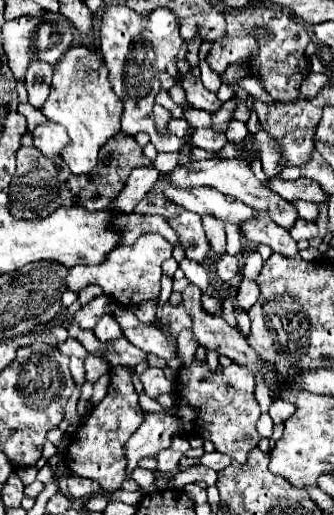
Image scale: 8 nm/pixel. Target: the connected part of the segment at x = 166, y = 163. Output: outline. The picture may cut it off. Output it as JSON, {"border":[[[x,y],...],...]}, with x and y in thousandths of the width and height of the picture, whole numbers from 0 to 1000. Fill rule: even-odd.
{"border":[[[533,295],[473,297],[461,317],[482,336],[503,336],[536,318]]]}

